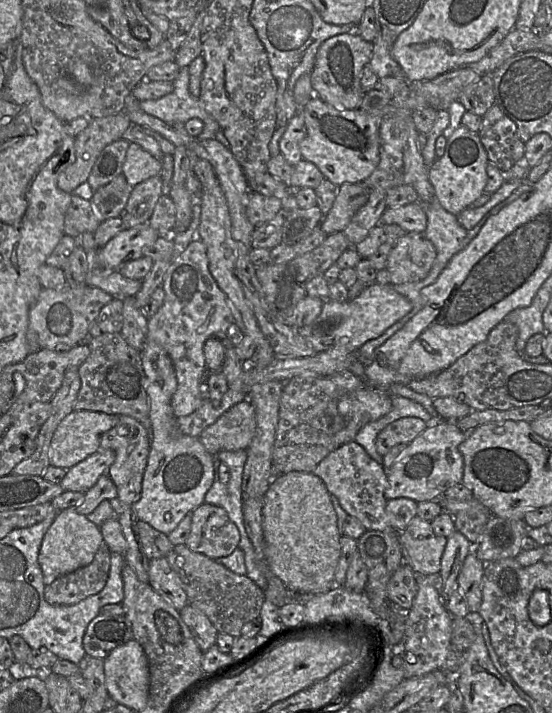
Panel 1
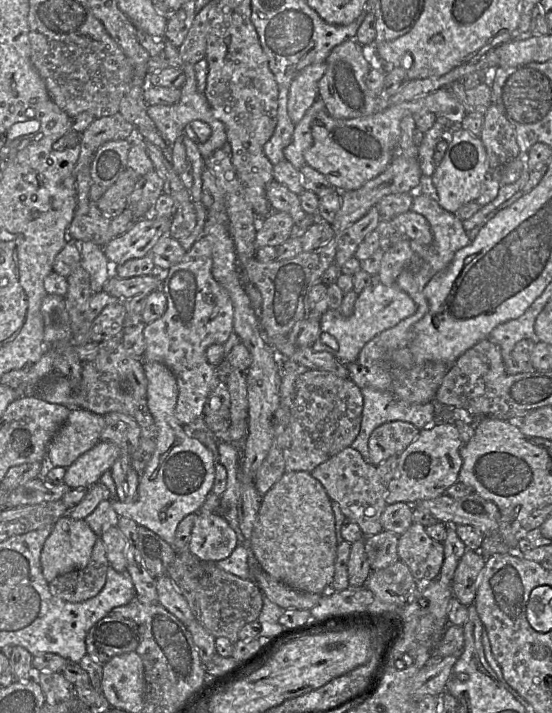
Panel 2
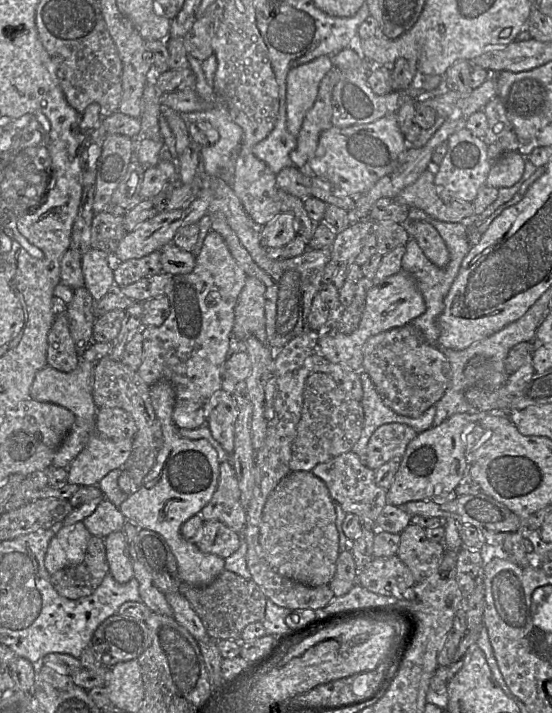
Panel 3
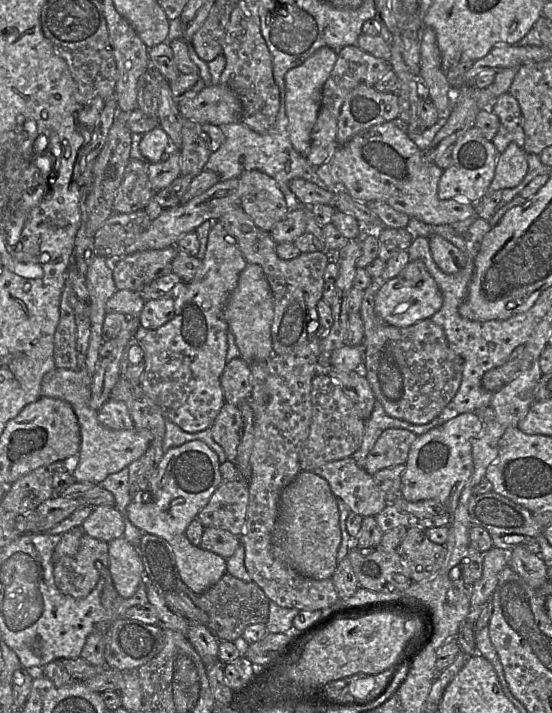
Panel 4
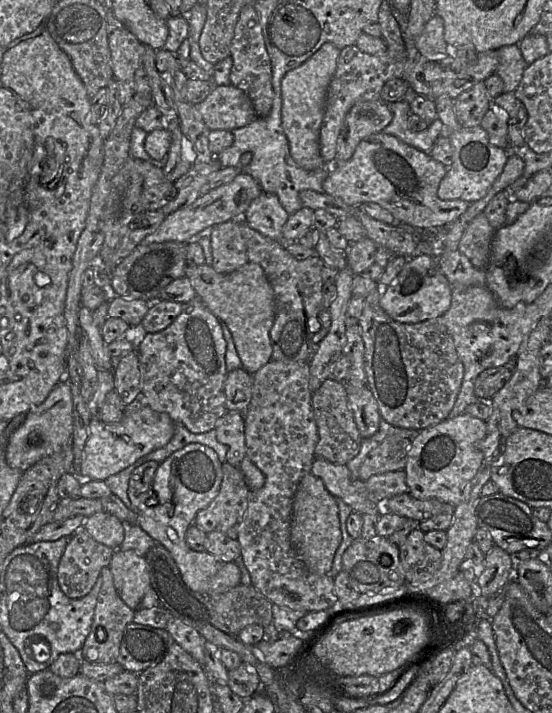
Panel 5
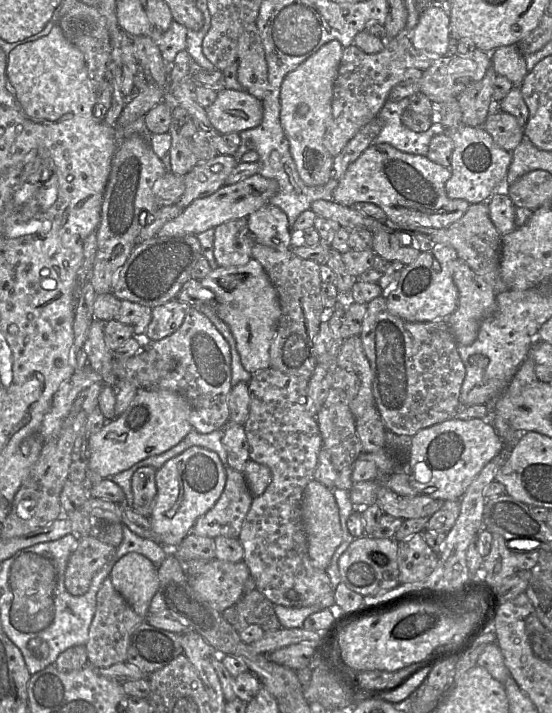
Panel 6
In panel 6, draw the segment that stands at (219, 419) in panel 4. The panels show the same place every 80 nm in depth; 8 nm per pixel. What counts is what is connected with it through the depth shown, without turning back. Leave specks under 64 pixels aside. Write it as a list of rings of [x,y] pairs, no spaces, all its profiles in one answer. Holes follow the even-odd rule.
[[[229,421],[222,429],[222,443],[227,452],[228,466],[243,473],[250,460],[249,444],[243,425]]]

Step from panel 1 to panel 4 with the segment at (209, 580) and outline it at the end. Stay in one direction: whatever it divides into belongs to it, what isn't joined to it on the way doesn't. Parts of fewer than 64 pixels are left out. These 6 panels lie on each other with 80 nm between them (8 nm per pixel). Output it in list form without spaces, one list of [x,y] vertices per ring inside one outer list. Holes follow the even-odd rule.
[[[228,573],[204,593],[195,597],[195,605],[208,615],[206,627],[219,641],[236,642],[244,629],[252,624],[266,624],[269,602],[264,592],[253,582],[244,582]]]

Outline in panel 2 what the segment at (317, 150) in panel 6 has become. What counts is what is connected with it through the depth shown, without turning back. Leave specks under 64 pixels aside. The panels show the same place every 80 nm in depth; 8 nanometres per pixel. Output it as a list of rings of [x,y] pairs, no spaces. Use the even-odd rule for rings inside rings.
[[[325,62],[305,67],[293,79],[288,94],[288,114],[297,124],[313,105],[318,96],[318,83],[326,71]]]

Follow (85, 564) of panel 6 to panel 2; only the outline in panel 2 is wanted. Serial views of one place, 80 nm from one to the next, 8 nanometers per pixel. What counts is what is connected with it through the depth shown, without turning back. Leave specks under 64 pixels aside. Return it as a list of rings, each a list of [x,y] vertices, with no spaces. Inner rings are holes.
[[[98,538],[87,566],[57,576],[49,582],[49,591],[66,602],[83,602],[96,596],[103,589],[108,568],[105,545]]]

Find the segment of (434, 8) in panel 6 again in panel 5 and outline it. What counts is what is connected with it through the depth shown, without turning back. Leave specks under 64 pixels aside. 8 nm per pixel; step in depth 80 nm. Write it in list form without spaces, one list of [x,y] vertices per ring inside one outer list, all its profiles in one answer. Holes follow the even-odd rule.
[[[434,14],[416,39],[415,46],[423,56],[434,61],[447,57],[447,45],[444,38],[444,21]]]

